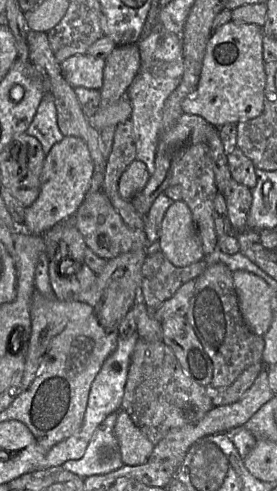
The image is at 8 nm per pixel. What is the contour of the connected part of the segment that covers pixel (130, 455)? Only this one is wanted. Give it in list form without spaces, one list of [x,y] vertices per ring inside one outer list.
[[[122,409],[118,412],[114,431],[124,465],[143,465],[149,460],[155,446]]]

